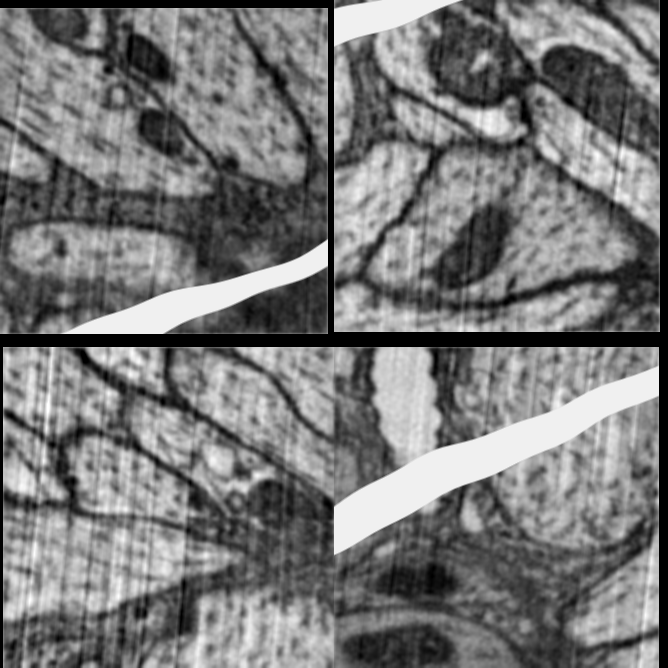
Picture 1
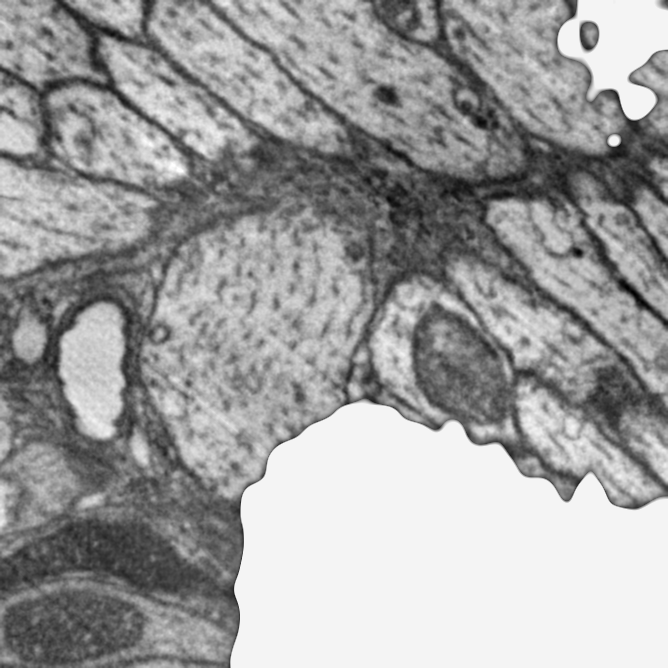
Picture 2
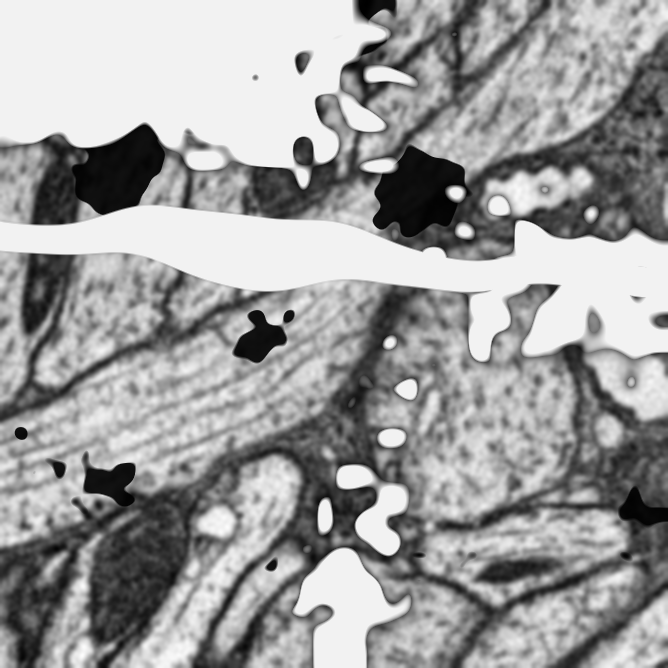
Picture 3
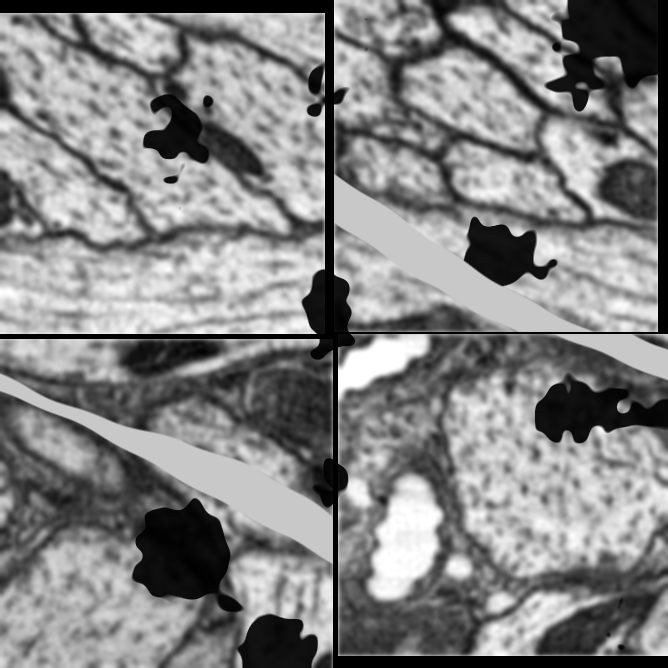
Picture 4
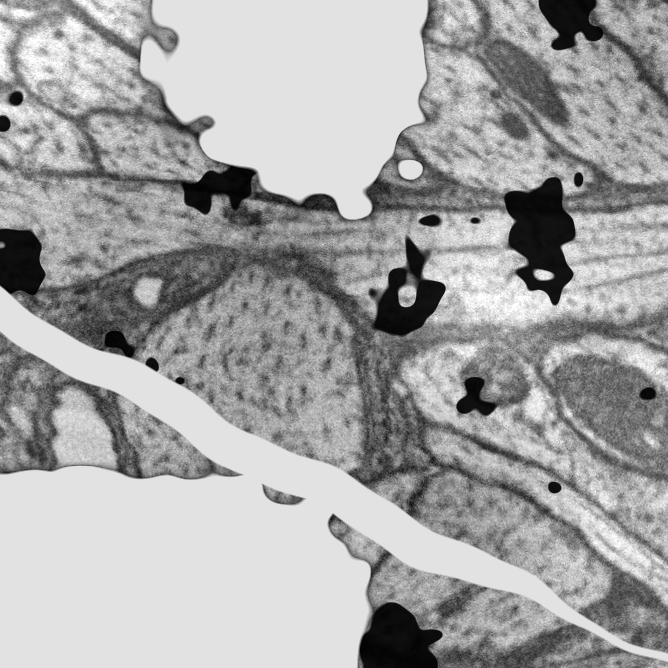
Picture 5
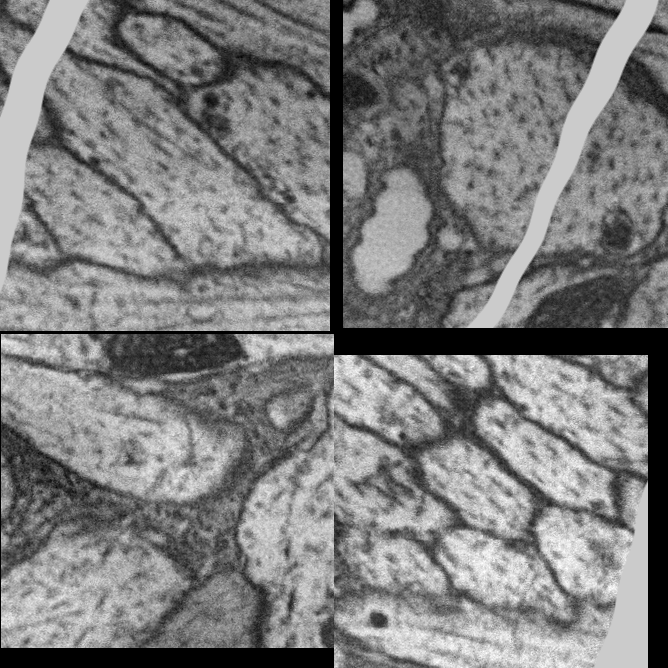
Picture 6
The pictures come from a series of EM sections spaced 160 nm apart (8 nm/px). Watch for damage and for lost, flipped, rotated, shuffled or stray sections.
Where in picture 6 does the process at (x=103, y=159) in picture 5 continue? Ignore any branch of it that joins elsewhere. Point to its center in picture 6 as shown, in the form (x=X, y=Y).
(x=501, y=575)

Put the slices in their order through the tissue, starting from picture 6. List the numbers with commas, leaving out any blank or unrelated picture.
6, 4, 3, 5, 1, 2

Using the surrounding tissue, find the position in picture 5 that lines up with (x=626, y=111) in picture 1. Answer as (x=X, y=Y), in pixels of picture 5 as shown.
(x=639, y=420)

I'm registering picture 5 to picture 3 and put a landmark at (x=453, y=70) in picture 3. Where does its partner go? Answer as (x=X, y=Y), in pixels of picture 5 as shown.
(x=116, y=168)

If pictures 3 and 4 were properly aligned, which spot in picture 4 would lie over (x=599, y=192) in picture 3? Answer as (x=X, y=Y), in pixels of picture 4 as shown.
(x=373, y=373)

